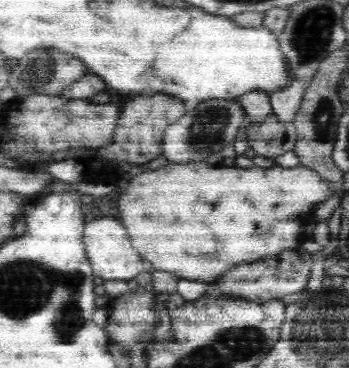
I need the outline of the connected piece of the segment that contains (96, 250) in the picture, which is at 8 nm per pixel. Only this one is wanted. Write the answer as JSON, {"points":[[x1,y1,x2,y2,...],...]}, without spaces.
{"points":[[96,218,92,222,86,222,83,230,83,244,85,254,90,261,93,272,105,280,125,280,133,279,138,272,146,272,148,264,134,252,131,240,126,236,127,230,119,219]]}

